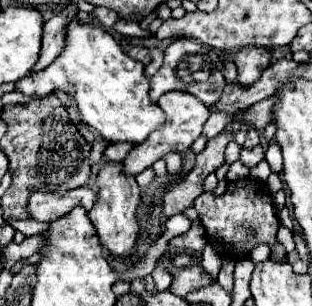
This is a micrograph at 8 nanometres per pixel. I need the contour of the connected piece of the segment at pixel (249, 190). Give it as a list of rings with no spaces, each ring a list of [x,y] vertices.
[[[243,178],[237,182],[229,182],[223,196],[213,196],[213,192],[203,192],[195,200],[195,210],[199,212],[199,220],[203,222],[207,236],[217,240],[229,256],[237,256],[237,252],[249,252],[257,244],[269,244],[271,246],[271,258],[285,258],[283,246],[275,240],[279,218],[273,208],[273,198],[267,188],[267,184]]]

